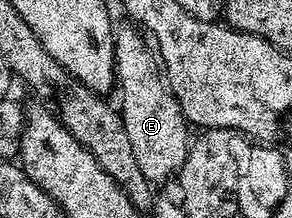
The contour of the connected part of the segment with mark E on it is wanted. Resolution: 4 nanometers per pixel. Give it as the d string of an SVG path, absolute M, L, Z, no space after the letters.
M127 24L121 25L120 28L118 25L113 32L115 78L117 92L123 95L121 115L125 134L129 134L133 158L137 158L137 170L141 170L148 182L166 182L185 162L189 147L189 125L177 98L171 93L161 61L148 37L138 27Z

